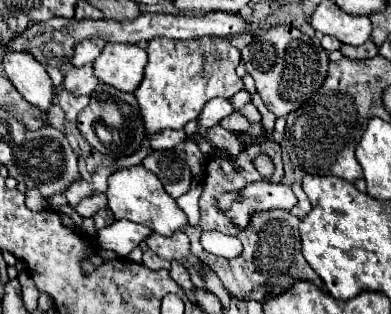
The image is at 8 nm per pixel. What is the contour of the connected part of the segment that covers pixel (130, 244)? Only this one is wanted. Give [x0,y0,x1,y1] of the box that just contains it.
[98,220,152,258]

